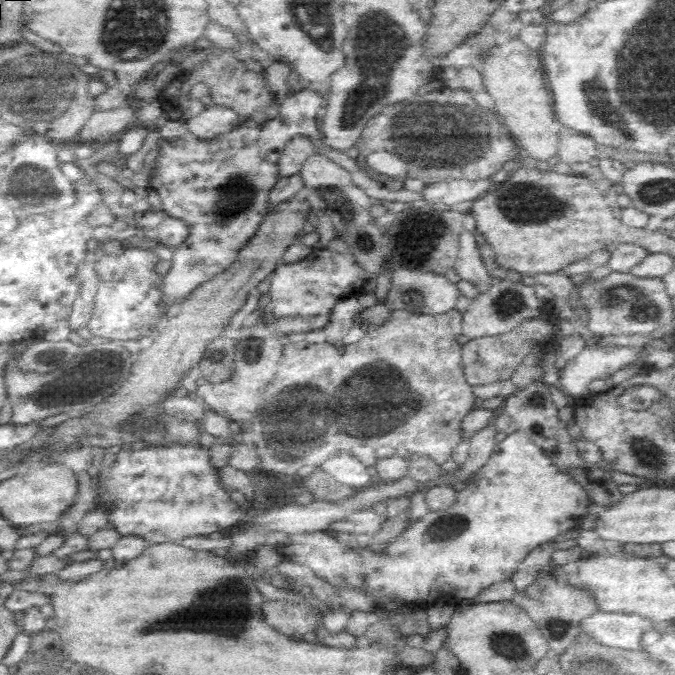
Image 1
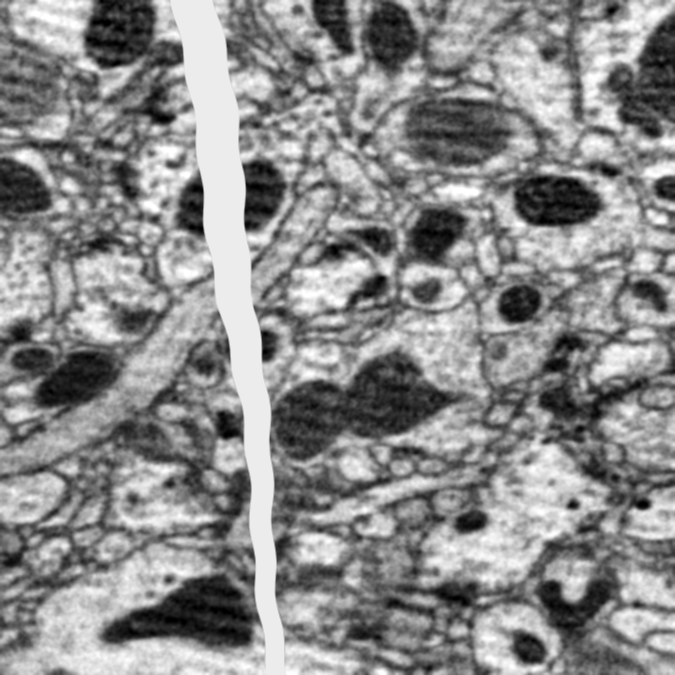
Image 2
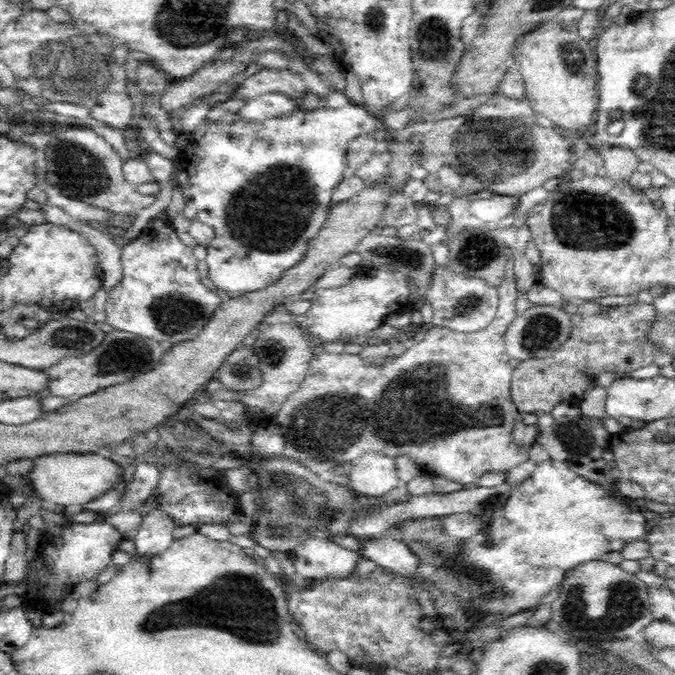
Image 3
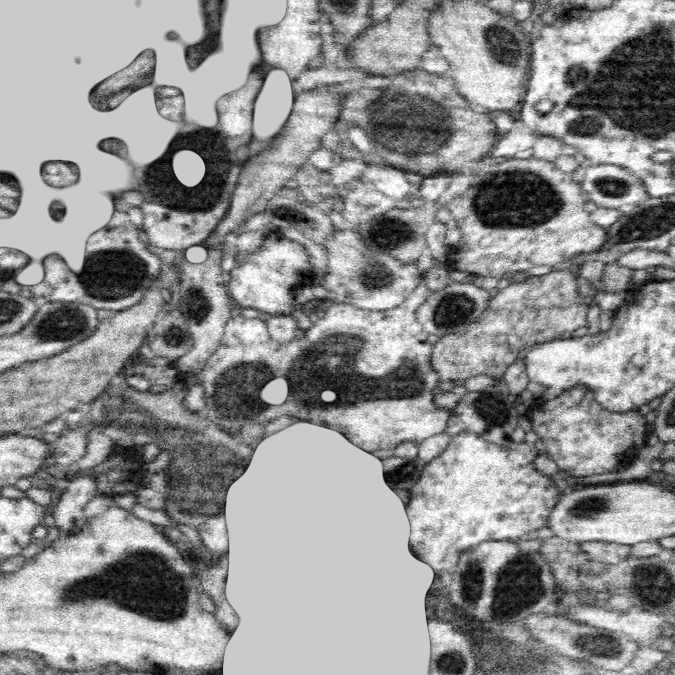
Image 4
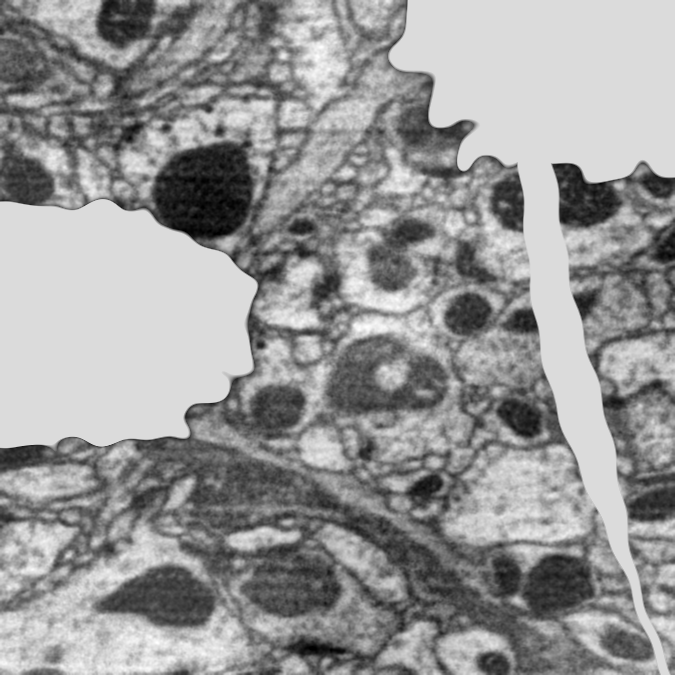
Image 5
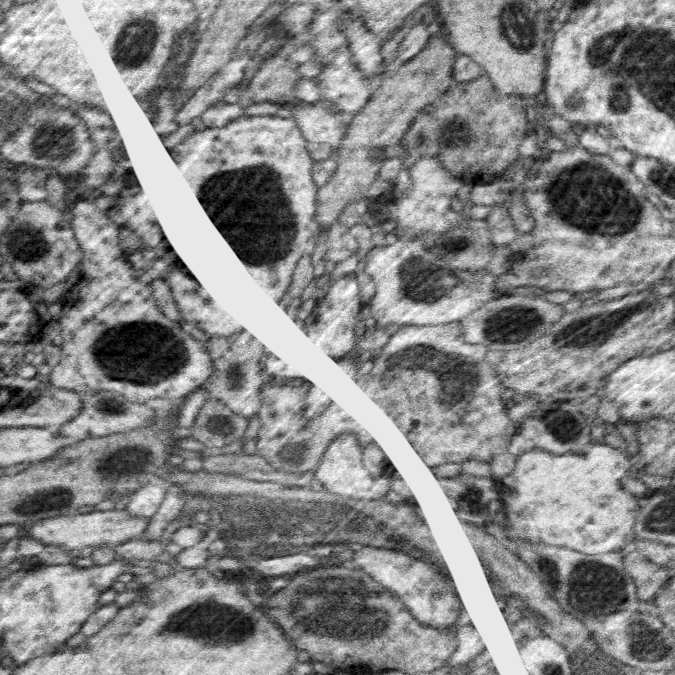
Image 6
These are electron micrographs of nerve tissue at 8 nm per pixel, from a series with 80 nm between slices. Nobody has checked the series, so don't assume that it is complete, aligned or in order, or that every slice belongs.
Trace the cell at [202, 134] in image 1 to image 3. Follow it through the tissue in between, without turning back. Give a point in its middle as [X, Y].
[258, 110]

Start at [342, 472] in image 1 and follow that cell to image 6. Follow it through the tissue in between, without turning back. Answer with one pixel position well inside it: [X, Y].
[342, 471]

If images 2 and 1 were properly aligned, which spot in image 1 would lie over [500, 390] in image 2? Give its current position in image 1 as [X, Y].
[485, 392]

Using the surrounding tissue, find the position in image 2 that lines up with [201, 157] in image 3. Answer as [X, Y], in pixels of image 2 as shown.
[139, 164]

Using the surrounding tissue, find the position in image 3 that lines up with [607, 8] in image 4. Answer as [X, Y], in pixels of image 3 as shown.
[672, 9]

